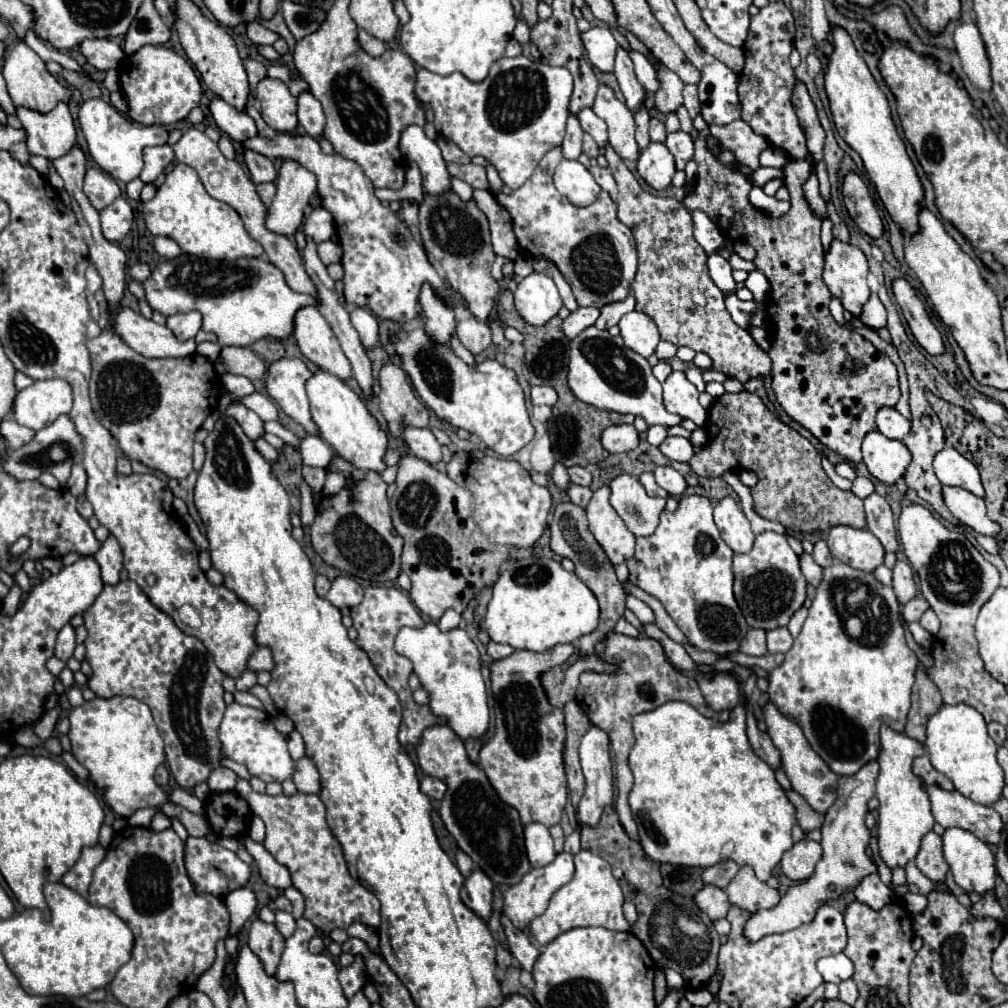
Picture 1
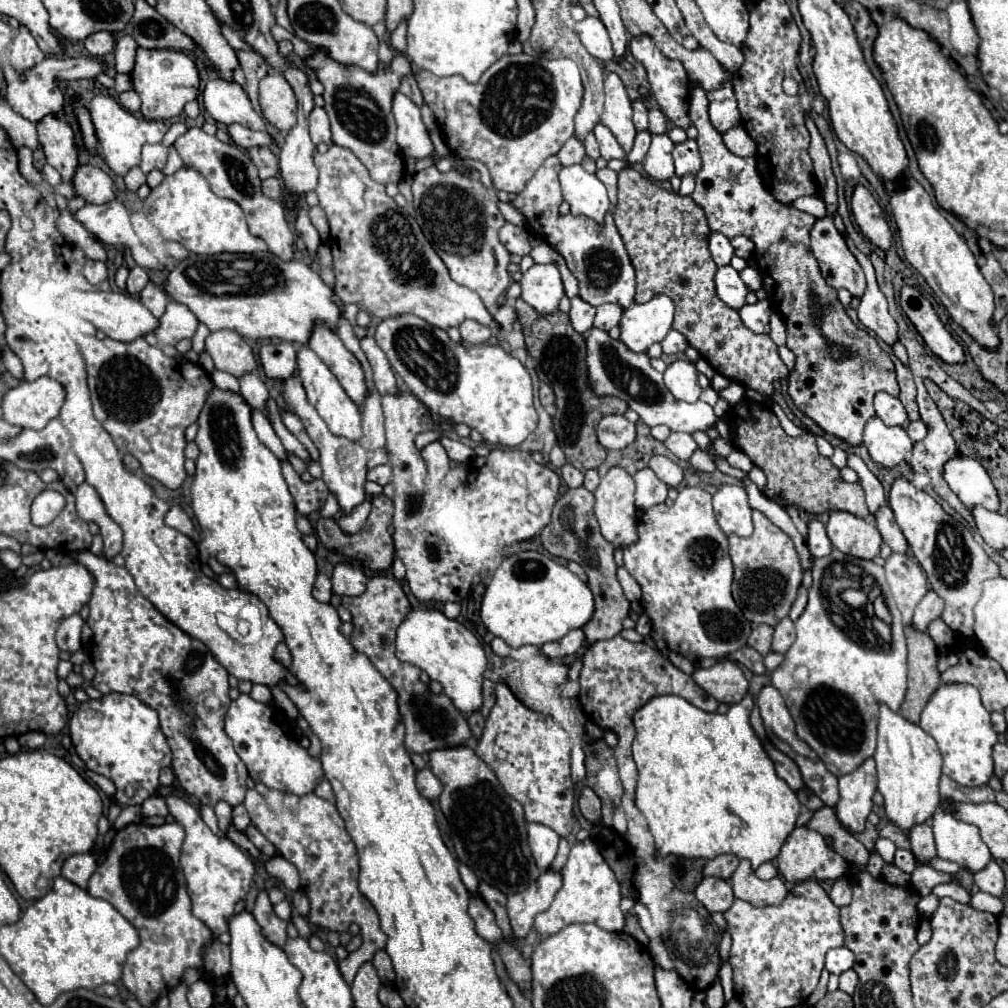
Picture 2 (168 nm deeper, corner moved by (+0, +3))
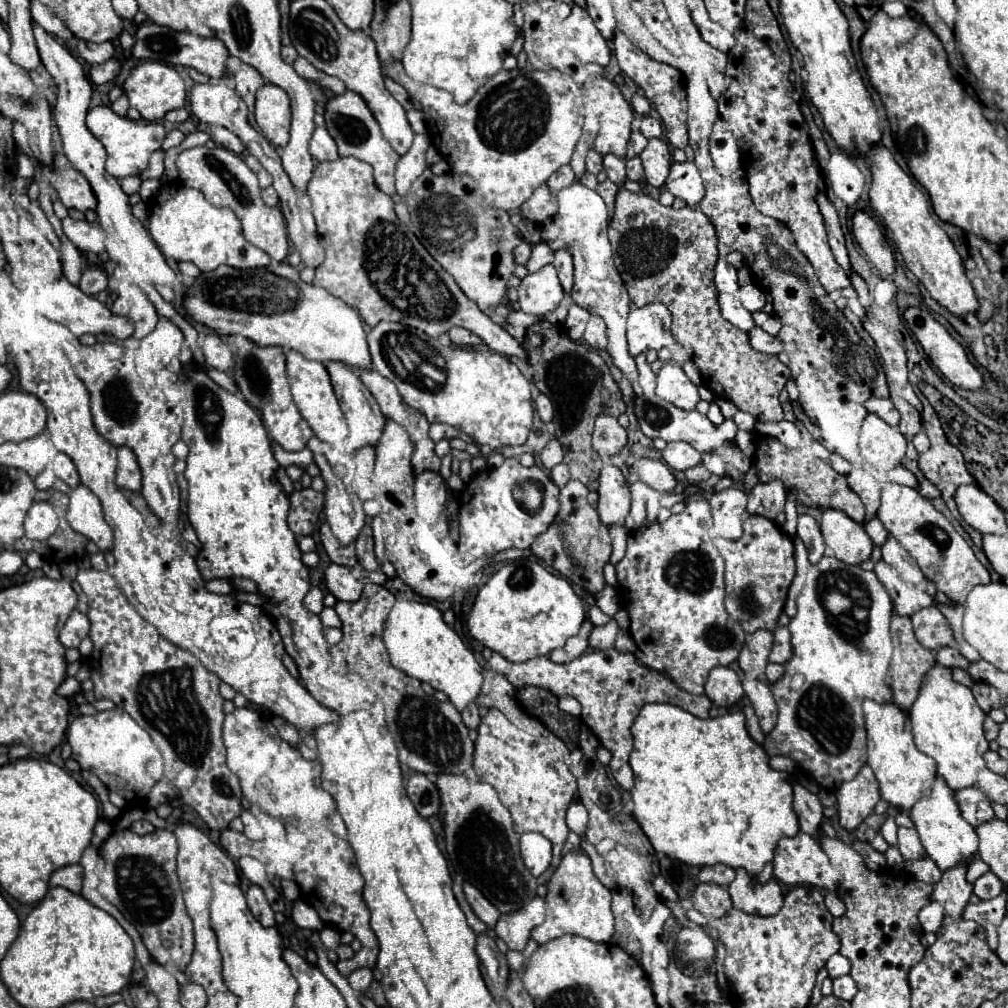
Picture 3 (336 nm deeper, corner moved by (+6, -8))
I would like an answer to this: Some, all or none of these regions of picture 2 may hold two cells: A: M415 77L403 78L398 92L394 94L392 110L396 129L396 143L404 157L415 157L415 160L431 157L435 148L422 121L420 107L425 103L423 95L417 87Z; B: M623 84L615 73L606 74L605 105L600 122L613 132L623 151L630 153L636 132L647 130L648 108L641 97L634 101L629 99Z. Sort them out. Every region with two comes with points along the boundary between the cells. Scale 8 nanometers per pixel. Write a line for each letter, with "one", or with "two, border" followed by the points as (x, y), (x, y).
A: two, border (398, 92), (402, 92), (419, 108)
B: two, border (632, 101), (631, 119), (636, 131)

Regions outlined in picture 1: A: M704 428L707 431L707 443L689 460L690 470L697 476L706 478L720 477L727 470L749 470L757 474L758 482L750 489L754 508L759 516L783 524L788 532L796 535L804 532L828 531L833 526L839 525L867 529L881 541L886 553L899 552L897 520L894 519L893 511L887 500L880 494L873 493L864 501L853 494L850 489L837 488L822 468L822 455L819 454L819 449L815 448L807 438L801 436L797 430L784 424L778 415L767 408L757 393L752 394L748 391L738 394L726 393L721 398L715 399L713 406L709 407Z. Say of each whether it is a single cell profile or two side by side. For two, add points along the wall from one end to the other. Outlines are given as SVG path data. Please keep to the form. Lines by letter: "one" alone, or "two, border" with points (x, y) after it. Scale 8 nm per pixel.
A: two, border (864, 501), (863, 510), (866, 528)

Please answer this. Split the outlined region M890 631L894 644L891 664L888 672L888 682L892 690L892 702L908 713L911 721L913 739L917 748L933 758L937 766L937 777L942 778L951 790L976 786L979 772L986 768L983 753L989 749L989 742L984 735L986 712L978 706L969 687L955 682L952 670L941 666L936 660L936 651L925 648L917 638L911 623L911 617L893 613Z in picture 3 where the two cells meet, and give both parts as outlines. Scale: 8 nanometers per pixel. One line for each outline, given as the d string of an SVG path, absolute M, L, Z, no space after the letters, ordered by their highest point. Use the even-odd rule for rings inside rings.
M893 613L890 623L890 631L894 644L891 664L888 672L888 682L892 690L892 702L908 712L919 696L920 687L923 687L927 671L937 664L936 651L925 648L917 638L911 623L911 617Z
M939 663L931 667L919 696L907 713L917 748L935 760L937 777L957 791L976 786L979 772L986 768L983 753L990 750L990 741L984 735L986 712L979 708L969 687L955 682L951 672L949 667Z

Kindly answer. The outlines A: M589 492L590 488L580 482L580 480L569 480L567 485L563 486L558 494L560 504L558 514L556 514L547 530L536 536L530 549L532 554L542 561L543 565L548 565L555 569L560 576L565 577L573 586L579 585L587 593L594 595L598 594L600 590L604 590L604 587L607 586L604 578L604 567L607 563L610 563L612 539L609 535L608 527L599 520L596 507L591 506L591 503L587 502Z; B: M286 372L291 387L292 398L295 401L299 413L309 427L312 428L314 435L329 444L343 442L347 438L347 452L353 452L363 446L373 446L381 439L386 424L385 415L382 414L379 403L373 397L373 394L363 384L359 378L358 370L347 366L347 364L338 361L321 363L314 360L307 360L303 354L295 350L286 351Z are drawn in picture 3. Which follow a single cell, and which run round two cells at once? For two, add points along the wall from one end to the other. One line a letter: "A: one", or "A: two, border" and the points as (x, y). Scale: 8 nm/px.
A: one
B: two, border (325, 363), (324, 368), (328, 374), (333, 393), (347, 424), (347, 437)

